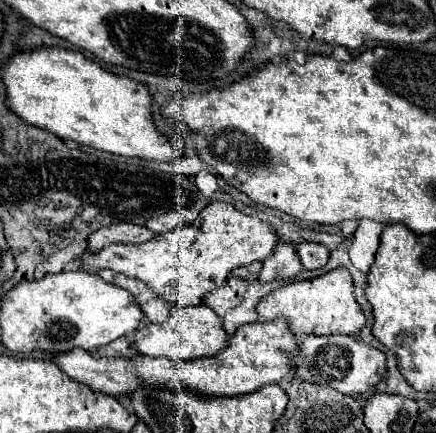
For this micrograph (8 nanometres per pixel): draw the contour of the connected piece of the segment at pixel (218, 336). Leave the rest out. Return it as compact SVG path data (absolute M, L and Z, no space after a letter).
M195 305L195 307L183 307L171 311L169 319L153 325L147 323L137 333L133 333L133 349L141 355L151 357L169 357L173 361L189 361L199 357L211 357L227 347L227 333L221 325L221 319L215 315L215 311L207 305Z

